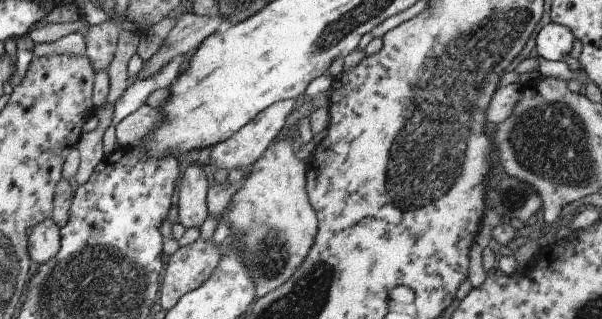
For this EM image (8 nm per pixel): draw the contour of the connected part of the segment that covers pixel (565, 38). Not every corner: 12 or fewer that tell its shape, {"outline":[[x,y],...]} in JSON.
{"outline":[[552,21],[537,33],[534,53],[562,61],[575,38]]}

